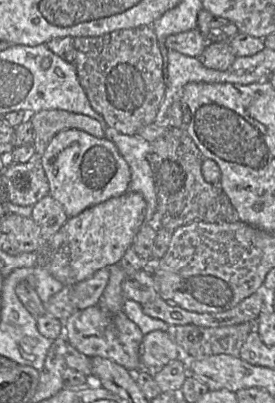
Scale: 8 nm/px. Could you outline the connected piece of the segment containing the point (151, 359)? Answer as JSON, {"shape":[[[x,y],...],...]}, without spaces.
{"shape":[[[155,330],[144,335],[140,347],[142,370],[154,372],[181,358],[181,351],[167,331]]]}

